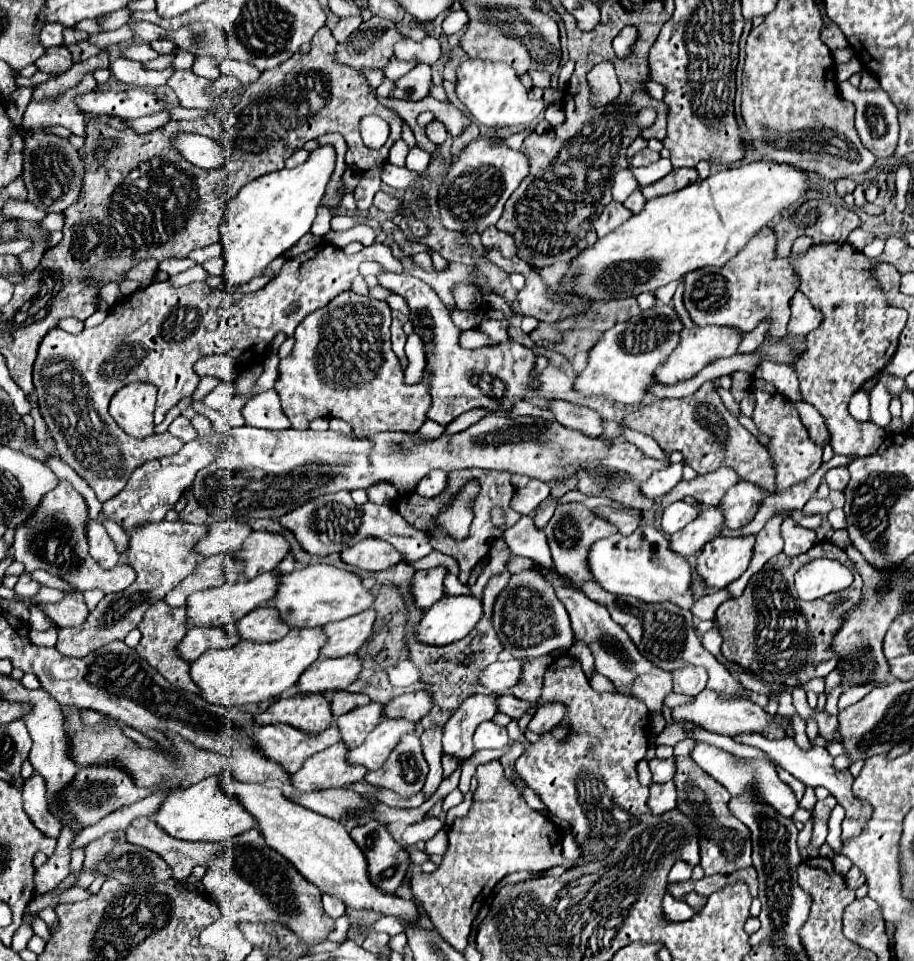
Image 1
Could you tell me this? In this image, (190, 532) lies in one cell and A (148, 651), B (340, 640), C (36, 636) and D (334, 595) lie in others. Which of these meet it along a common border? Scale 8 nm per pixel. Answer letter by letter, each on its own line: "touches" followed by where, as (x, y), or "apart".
A: touches (147, 609)
B: apart
C: touches (57, 637)
D: apart

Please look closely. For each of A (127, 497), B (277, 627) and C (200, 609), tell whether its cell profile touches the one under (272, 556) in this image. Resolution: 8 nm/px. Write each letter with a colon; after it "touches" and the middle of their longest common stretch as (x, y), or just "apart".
A: apart
B: apart
C: touches (260, 573)

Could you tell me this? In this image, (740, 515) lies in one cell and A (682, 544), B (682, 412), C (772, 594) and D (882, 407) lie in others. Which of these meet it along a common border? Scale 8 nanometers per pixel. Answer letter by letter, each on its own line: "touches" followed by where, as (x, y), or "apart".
A: touches (723, 514)
B: touches (756, 483)
C: apart
D: apart

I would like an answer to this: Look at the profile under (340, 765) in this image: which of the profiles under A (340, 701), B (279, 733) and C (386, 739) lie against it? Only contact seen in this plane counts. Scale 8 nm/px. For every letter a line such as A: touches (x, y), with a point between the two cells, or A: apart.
A: apart
B: touches (315, 753)
C: touches (355, 764)

